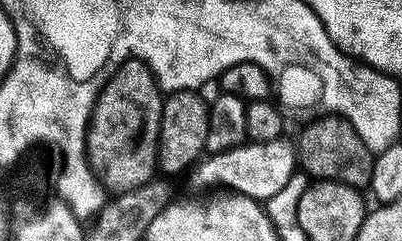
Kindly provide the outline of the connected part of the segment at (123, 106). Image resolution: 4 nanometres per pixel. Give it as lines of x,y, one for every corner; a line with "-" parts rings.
128,58
113,73
109,83
101,89
101,95
93,105
93,115
89,118
89,130
85,133
84,148
89,167
110,195
125,194
128,190
146,186
148,182
154,181
162,101
163,91
157,85
157,77
153,75
148,64
140,62
137,58

